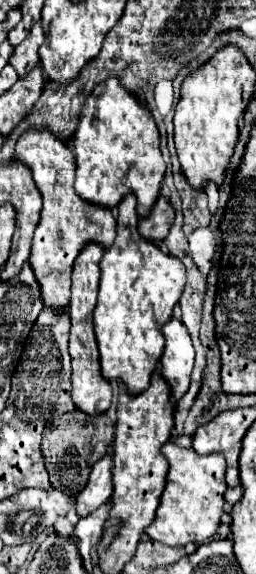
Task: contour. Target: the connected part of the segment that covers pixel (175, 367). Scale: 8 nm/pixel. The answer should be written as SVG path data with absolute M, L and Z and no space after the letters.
M171 318L163 326L163 336L165 336L167 344L165 344L165 352L161 356L159 374L169 384L171 394L177 402L177 398L181 398L181 394L185 394L185 390L189 390L189 382L191 382L189 376L193 370L195 352L193 352L193 344L191 344L187 328L177 318Z

